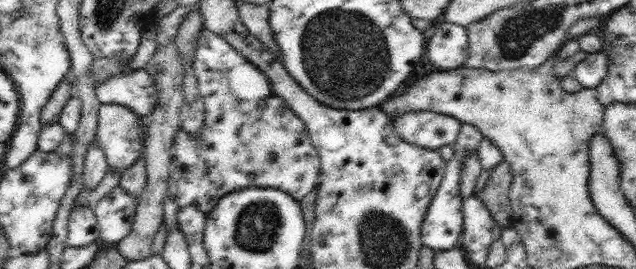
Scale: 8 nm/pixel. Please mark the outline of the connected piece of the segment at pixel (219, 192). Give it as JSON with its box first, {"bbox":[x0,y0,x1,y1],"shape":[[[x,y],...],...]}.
{"bbox":[168,29,320,214],"shape":[[[208,29],[198,38],[192,65],[205,103],[204,123],[198,136],[177,131],[168,195],[179,208],[195,205],[205,214],[225,194],[248,186],[279,188],[300,202],[319,183],[320,158],[304,122],[273,92],[267,75]]]}

